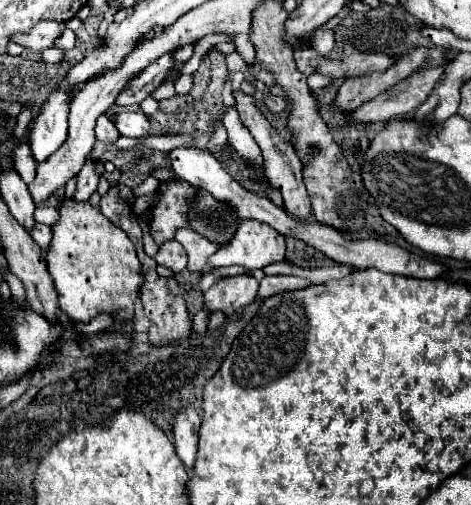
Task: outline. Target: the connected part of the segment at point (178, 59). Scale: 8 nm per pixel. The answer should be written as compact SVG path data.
M184 45L184 47L178 47L173 51L173 57L175 64L178 66L188 61L194 53L194 47L192 45Z

